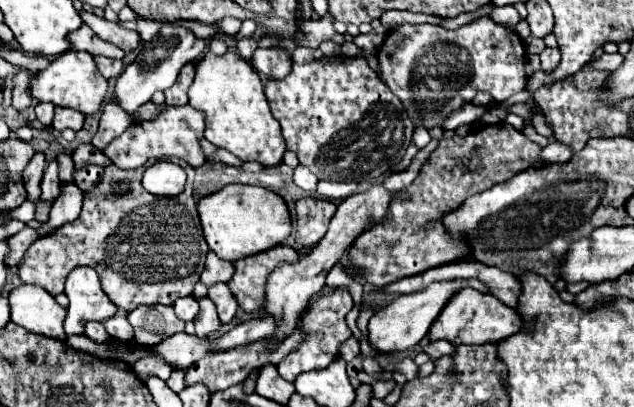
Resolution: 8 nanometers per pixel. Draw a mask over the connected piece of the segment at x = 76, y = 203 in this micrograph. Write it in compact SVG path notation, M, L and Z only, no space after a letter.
M62 183L60 187L62 187L62 193L60 193L60 197L54 201L54 205L52 205L52 209L50 209L48 221L40 225L38 237L56 231L56 229L62 227L64 223L76 221L78 215L80 215L82 191L80 191L74 183Z

